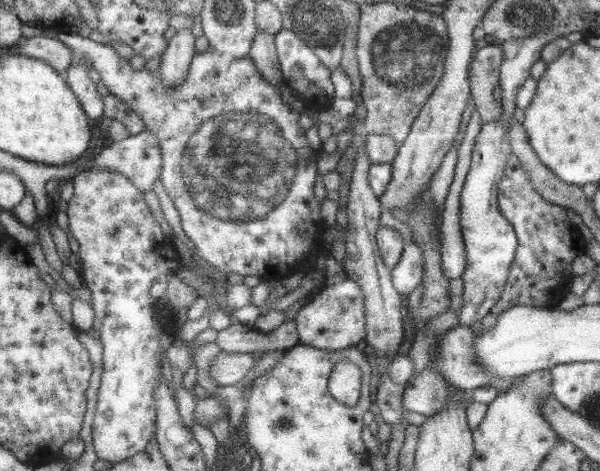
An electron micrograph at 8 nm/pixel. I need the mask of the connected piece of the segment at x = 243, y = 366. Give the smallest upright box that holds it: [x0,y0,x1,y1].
[211,351,255,385]

